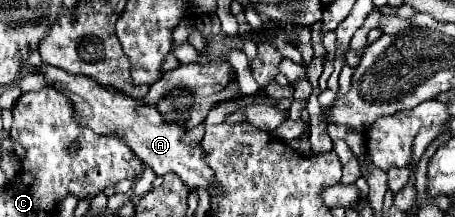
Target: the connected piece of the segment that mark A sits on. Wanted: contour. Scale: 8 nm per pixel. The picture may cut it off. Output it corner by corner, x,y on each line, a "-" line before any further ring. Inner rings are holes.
43,64
39,72
51,80
55,88
69,88
61,90
75,106
79,120
89,126
97,134
113,134
125,140
125,144
133,150
133,154
149,164
155,174
167,174
175,172
189,188
201,188
213,196
213,170
205,164
205,150
199,146
187,146
181,138
187,134
183,126
177,122
165,122
161,112
151,106
139,104
139,100
133,100
113,88
103,88
89,76
73,76
67,74
61,68
53,68
49,64

